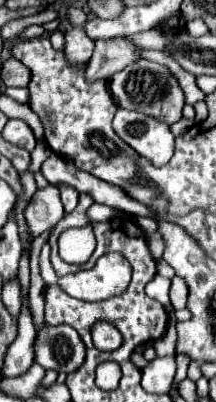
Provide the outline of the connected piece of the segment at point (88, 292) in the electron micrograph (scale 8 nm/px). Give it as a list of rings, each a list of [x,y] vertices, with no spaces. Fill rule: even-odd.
[[[45,243],[39,256],[40,275],[44,283],[46,283],[46,285],[58,283],[58,285],[60,285],[68,295],[72,295],[72,297],[78,297],[78,299],[84,299],[84,301],[102,301],[102,299],[110,299],[110,297],[120,295],[120,293],[128,287],[128,283],[130,283],[130,263],[126,263],[120,253],[104,254],[96,261],[92,269],[68,274],[65,277],[56,277],[48,255],[50,255],[50,245],[49,243]]]

